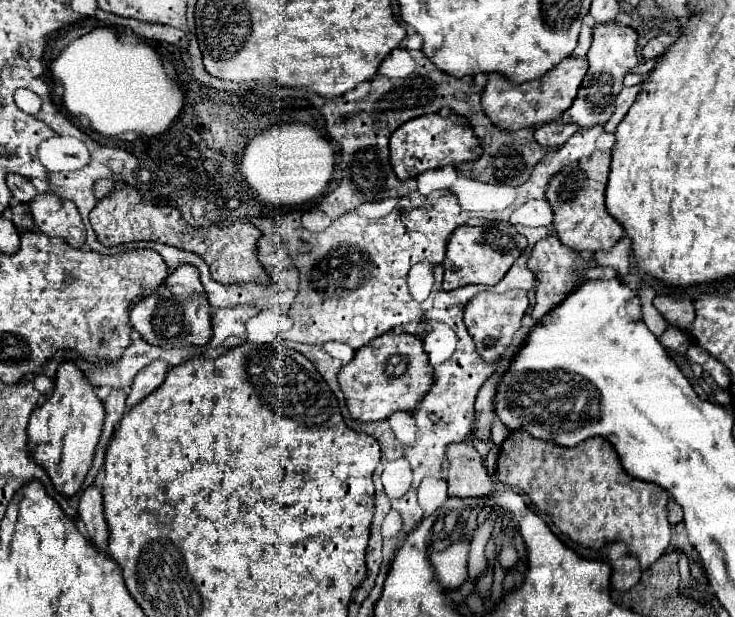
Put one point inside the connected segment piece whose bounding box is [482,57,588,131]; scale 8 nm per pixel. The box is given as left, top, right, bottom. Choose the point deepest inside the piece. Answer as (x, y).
(510, 107)

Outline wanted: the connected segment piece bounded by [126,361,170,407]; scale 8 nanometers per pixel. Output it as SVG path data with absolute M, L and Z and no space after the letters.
M152 361L150 365L146 365L146 367L134 377L134 383L132 383L132 387L130 387L126 405L128 405L128 407L134 407L138 401L142 401L142 399L148 397L152 391L156 391L156 387L164 383L166 373L168 373L168 367L170 367L170 365L168 365L166 361Z

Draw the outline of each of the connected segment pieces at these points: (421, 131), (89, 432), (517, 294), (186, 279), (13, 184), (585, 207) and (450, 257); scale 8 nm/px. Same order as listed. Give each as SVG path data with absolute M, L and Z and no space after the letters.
M428 113L428 115L416 117L416 119L400 125L394 131L394 135L390 137L392 169L400 181L418 177L420 173L424 173L428 169L474 161L474 159L478 159L480 153L482 153L482 147L480 147L478 137L474 135L468 121L458 115L450 115L444 119L436 113Z
M72 361L62 363L52 397L44 405L36 407L28 423L28 451L32 451L32 459L46 469L60 495L74 497L82 487L94 459L102 423L104 403L96 397L96 387L86 381Z
M514 289L508 293L484 291L468 303L468 307L464 311L464 325L470 333L470 337L474 339L476 349L484 361L494 363L506 349L510 349L510 345L514 343L514 335L520 329L526 309L528 309L528 295L526 295L526 291L520 291L520 289Z
M180 265L170 273L166 283L158 287L154 295L144 297L134 305L130 313L130 323L146 343L162 349L206 345L212 339L208 309L210 305L198 277L198 269L194 269L194 265Z
M8 175L6 183L8 183L8 189L12 191L16 203L30 203L30 201L36 197L36 189L34 189L34 185L32 185L30 181L26 181L24 177Z
M594 151L588 159L564 167L548 185L546 199L554 209L554 227L564 245L574 251L610 249L624 235L622 225L606 211L606 179L610 173L610 151Z
M484 223L484 225L462 225L458 227L446 249L444 259L444 291L452 291L470 283L496 285L508 273L512 263L524 251L526 239L510 223Z

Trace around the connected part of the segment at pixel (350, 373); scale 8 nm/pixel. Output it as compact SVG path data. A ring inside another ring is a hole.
M388 331L376 337L354 353L354 359L346 363L338 373L338 383L346 395L348 411L358 421L388 419L396 411L414 411L434 381L434 369L428 363L428 355L420 337L408 333Z

